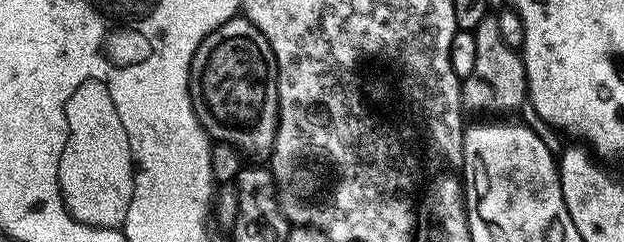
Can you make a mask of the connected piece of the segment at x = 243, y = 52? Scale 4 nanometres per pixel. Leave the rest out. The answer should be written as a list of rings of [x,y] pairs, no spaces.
[[[245,17],[230,19],[200,45],[190,70],[190,96],[211,140],[231,143],[243,156],[269,156],[278,128],[278,66],[272,45]]]

